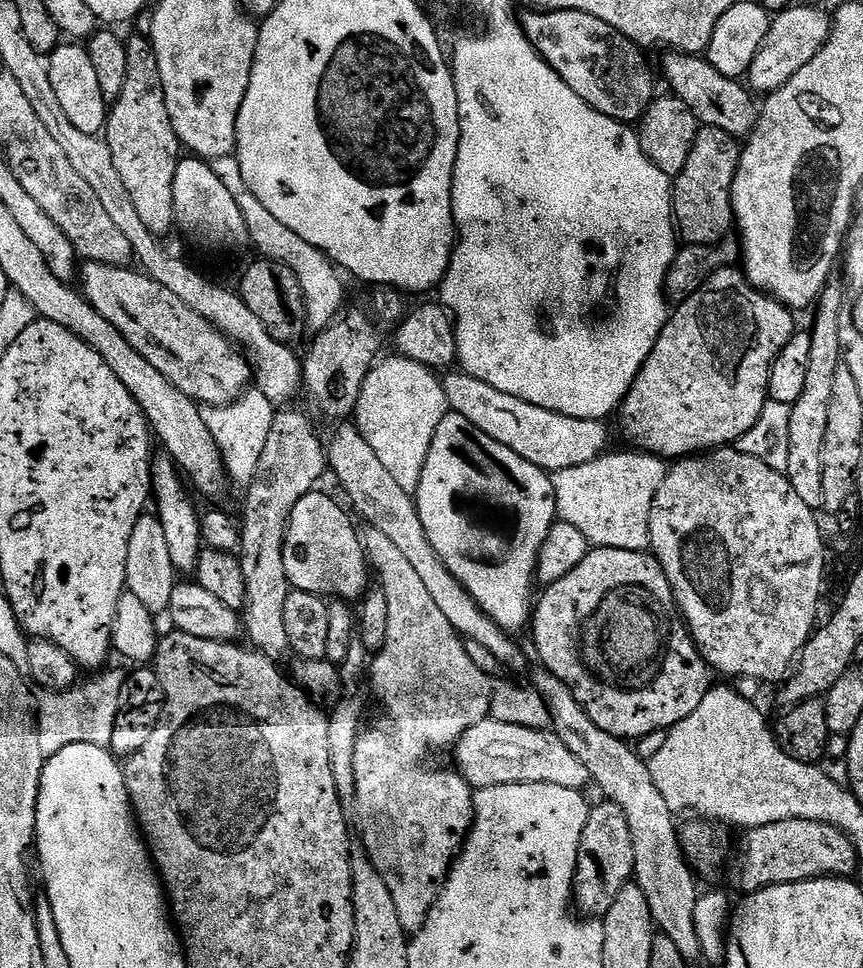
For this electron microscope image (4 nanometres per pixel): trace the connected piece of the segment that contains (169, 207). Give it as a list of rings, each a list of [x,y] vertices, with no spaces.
[[[147,35],[128,36],[126,40],[126,82],[122,94],[111,105],[106,125],[106,143],[114,157],[114,166],[134,202],[138,218],[157,238],[164,238],[176,223],[174,210],[174,176],[177,161],[182,156],[182,145],[170,122],[170,110],[166,110],[166,94],[162,90],[162,70],[158,70],[158,58]]]

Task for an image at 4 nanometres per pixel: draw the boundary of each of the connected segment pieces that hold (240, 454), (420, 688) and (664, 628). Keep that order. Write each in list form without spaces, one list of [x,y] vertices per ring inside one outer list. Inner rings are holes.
[[[258,390],[244,392],[240,399],[232,404],[220,407],[201,407],[200,413],[210,428],[210,434],[214,434],[214,442],[218,442],[220,453],[224,459],[224,466],[228,469],[228,475],[241,486],[252,483],[254,470],[258,470],[258,458],[262,458],[262,449],[266,446],[266,437],[270,435],[270,426],[274,422],[277,409]]]
[[[361,527],[359,534],[360,545],[365,558],[368,559],[368,567],[374,573],[375,579],[376,576],[380,579],[377,580],[378,587],[386,594],[386,603],[390,606],[390,626],[386,630],[386,642],[380,647],[379,652],[375,653],[370,664],[370,688],[372,684],[373,690],[384,699],[384,717],[377,722],[376,728],[365,727],[356,742],[356,753],[354,754],[356,799],[354,807],[356,807],[356,816],[360,819],[360,840],[364,843],[362,845],[363,851],[366,853],[368,861],[374,866],[374,870],[378,870],[378,874],[382,874],[386,886],[390,886],[390,894],[394,894],[394,907],[398,909],[398,918],[402,918],[404,931],[415,934],[423,927],[436,899],[440,896],[444,881],[448,879],[448,869],[451,868],[453,860],[460,855],[460,849],[464,846],[464,839],[468,837],[468,831],[472,828],[472,815],[474,814],[474,790],[466,782],[466,778],[462,778],[460,773],[451,767],[448,767],[449,769],[428,768],[424,759],[431,752],[438,751],[439,748],[451,749],[460,741],[462,734],[466,734],[471,727],[478,726],[483,720],[489,719],[492,711],[493,687],[490,685],[490,677],[474,666],[473,660],[466,652],[465,641],[454,630],[454,626],[450,626],[446,614],[442,614],[442,610],[438,610],[438,605],[435,604],[433,596],[426,590],[422,578],[414,571],[414,566],[410,566],[408,559],[399,552],[398,546],[394,546],[394,542],[390,542],[390,538],[386,538],[386,534],[382,534],[382,530],[377,528]]]
[[[596,546],[586,554],[586,558],[582,558],[578,566],[574,566],[574,570],[570,570],[570,574],[566,574],[566,578],[558,578],[558,582],[547,585],[543,591],[541,596],[539,593],[530,621],[532,640],[536,643],[537,654],[540,655],[539,663],[572,691],[577,702],[583,704],[588,711],[588,717],[598,726],[602,726],[606,734],[633,738],[632,736],[648,736],[651,732],[663,733],[665,730],[671,730],[675,724],[681,724],[690,714],[694,714],[694,710],[698,710],[698,706],[702,706],[702,698],[706,698],[710,687],[710,669],[696,649],[696,643],[692,641],[692,634],[676,606],[676,595],[672,593],[670,582],[655,556],[644,552]]]

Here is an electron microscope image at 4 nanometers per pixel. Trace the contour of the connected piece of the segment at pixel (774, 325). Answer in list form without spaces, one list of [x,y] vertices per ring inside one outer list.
[[[732,266],[718,269],[705,284],[700,285],[700,289],[693,296],[686,298],[683,304],[669,315],[668,325],[662,330],[658,342],[654,342],[654,350],[650,350],[642,370],[634,378],[623,404],[620,405],[618,409],[620,428],[624,431],[625,438],[632,443],[629,445],[633,449],[647,452],[649,456],[659,456],[665,461],[675,462],[681,458],[711,452],[717,448],[732,446],[739,442],[742,434],[746,434],[746,430],[750,430],[754,426],[754,422],[758,422],[764,405],[769,401],[768,375],[772,369],[774,358],[782,350],[782,346],[786,346],[786,342],[790,342],[792,335],[798,331],[798,324],[792,316],[795,316],[793,309],[787,308],[772,296],[765,296],[763,292],[757,290],[748,281],[748,277],[744,275],[743,271]]]

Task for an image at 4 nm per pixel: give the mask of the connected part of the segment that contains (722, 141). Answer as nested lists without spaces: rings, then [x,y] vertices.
[[[701,127],[697,131],[690,158],[672,185],[672,218],[684,244],[715,246],[733,231],[732,183],[741,151],[737,137],[726,134],[726,130]]]

